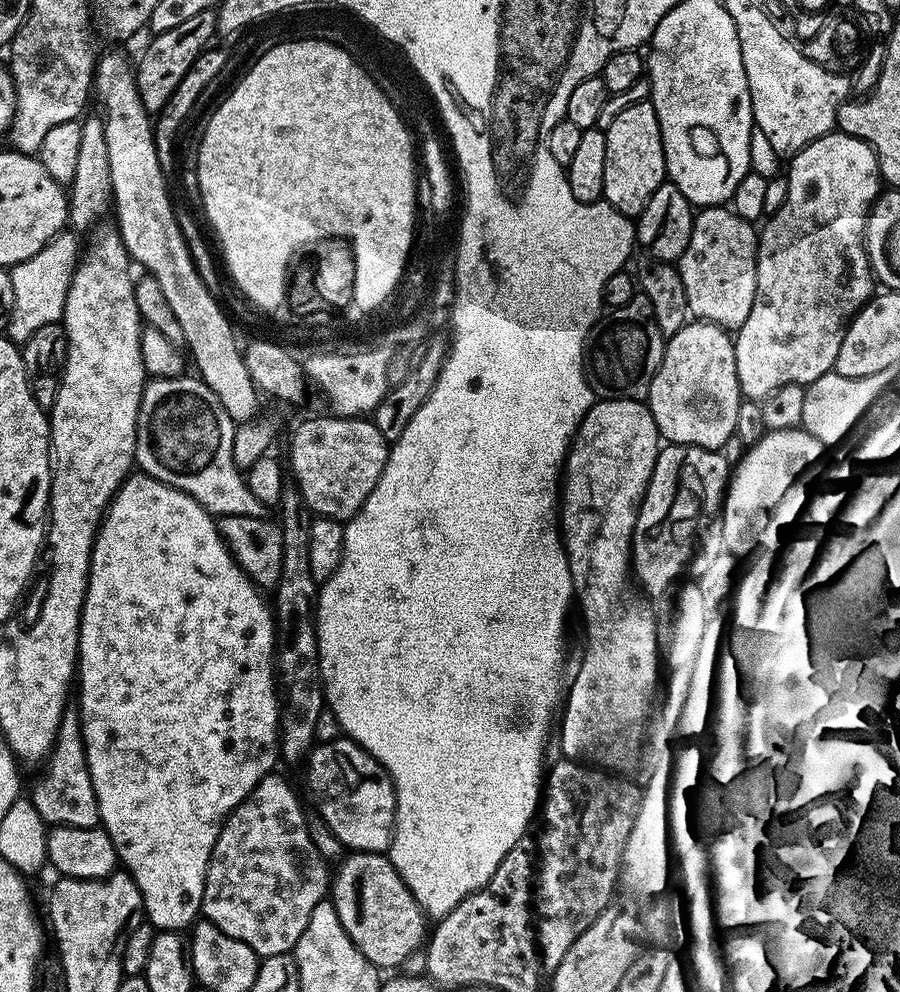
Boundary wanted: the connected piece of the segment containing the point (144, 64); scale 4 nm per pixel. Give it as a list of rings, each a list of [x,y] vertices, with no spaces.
[[[202,10],[193,14],[187,22],[174,26],[174,30],[157,32],[152,41],[144,48],[140,56],[140,65],[135,65],[136,89],[142,98],[142,106],[150,114],[160,113],[170,102],[170,94],[174,94],[178,82],[186,75],[186,70],[194,66],[194,58],[213,43],[216,36],[216,14],[213,10]]]

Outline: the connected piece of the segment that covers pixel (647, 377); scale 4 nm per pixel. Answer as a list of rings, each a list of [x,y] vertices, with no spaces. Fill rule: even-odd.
[[[643,294],[632,296],[626,302],[626,306],[605,311],[592,325],[588,337],[584,339],[584,370],[593,393],[600,398],[643,401],[647,397],[649,386],[652,385],[652,376],[664,357],[665,343],[666,337],[656,325],[650,298],[646,298]]]

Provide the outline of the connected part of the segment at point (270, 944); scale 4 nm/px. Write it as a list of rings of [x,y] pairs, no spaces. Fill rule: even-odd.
[[[276,775],[264,776],[262,782],[258,782],[258,786],[254,786],[254,790],[250,790],[248,797],[229,816],[224,818],[223,824],[220,825],[218,838],[212,847],[212,857],[208,863],[208,869],[204,875],[204,897],[200,907],[203,919],[218,926],[218,930],[222,930],[222,934],[230,934],[230,938],[238,938],[238,942],[246,942],[246,946],[250,946],[250,950],[254,950],[261,958],[282,956],[295,949],[298,938],[302,938],[302,930],[306,930],[306,922],[310,922],[310,910],[314,910],[314,906],[318,906],[318,902],[325,899],[330,888],[330,868],[318,854],[318,850],[314,850],[314,842],[310,842],[306,812],[300,809],[300,800],[296,797],[295,790],[282,777]]]

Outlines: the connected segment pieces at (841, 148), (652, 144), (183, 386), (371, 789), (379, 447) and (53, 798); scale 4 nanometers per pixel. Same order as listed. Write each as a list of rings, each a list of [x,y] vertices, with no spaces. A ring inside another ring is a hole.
[[[833,130],[828,132],[825,136],[818,137],[814,142],[807,144],[807,146],[805,146],[802,151],[795,153],[795,155],[791,157],[790,163],[792,163],[792,165],[790,165],[789,168],[787,165],[786,168],[786,175],[788,178],[786,202],[782,202],[782,206],[779,208],[779,210],[777,212],[771,213],[771,215],[767,217],[768,225],[766,225],[764,229],[761,227],[758,232],[758,243],[756,246],[756,293],[754,294],[754,306],[750,306],[750,314],[747,315],[746,322],[742,322],[742,326],[735,329],[734,332],[734,343],[736,346],[736,373],[740,379],[741,397],[746,400],[759,400],[762,402],[764,399],[766,399],[766,397],[768,397],[768,395],[771,394],[771,392],[780,388],[782,385],[802,384],[807,386],[815,382],[815,380],[818,378],[822,378],[828,372],[833,371],[833,369],[837,367],[836,359],[838,359],[840,356],[840,347],[842,347],[844,344],[844,327],[846,329],[849,327],[852,317],[855,316],[856,313],[859,312],[860,309],[863,308],[864,305],[867,304],[874,295],[874,287],[872,288],[872,284],[874,285],[874,277],[871,268],[868,266],[868,255],[864,253],[864,222],[868,214],[868,209],[872,206],[872,201],[875,200],[882,191],[882,177],[880,174],[880,167],[878,166],[878,158],[874,154],[872,145],[869,144],[867,140],[863,140],[857,136],[851,136],[845,132]]]
[[[651,99],[626,106],[608,128],[603,129],[606,138],[606,171],[602,173],[603,199],[622,215],[635,218],[646,206],[650,194],[665,183],[664,147],[658,126],[658,114]]]
[[[192,376],[152,378],[145,383],[136,423],[135,463],[139,471],[190,494],[214,518],[235,514],[269,519],[269,505],[250,494],[245,473],[232,457],[237,421],[226,414],[214,390]]]
[[[339,736],[328,743],[317,743],[309,752],[305,766],[313,809],[334,831],[334,836],[351,851],[387,851],[396,816],[396,792],[381,764],[355,741]]]
[[[327,415],[304,420],[293,430],[286,464],[309,512],[347,522],[366,502],[378,478],[382,478],[390,441],[382,438],[371,419]]]
[[[76,710],[65,711],[60,719],[60,729],[56,735],[56,747],[43,765],[44,773],[40,781],[33,786],[30,798],[42,814],[45,824],[55,826],[78,826],[79,828],[95,828],[100,824],[98,802],[94,794],[94,786],[90,782],[88,759],[84,749],[84,739],[80,729],[80,714]]]

